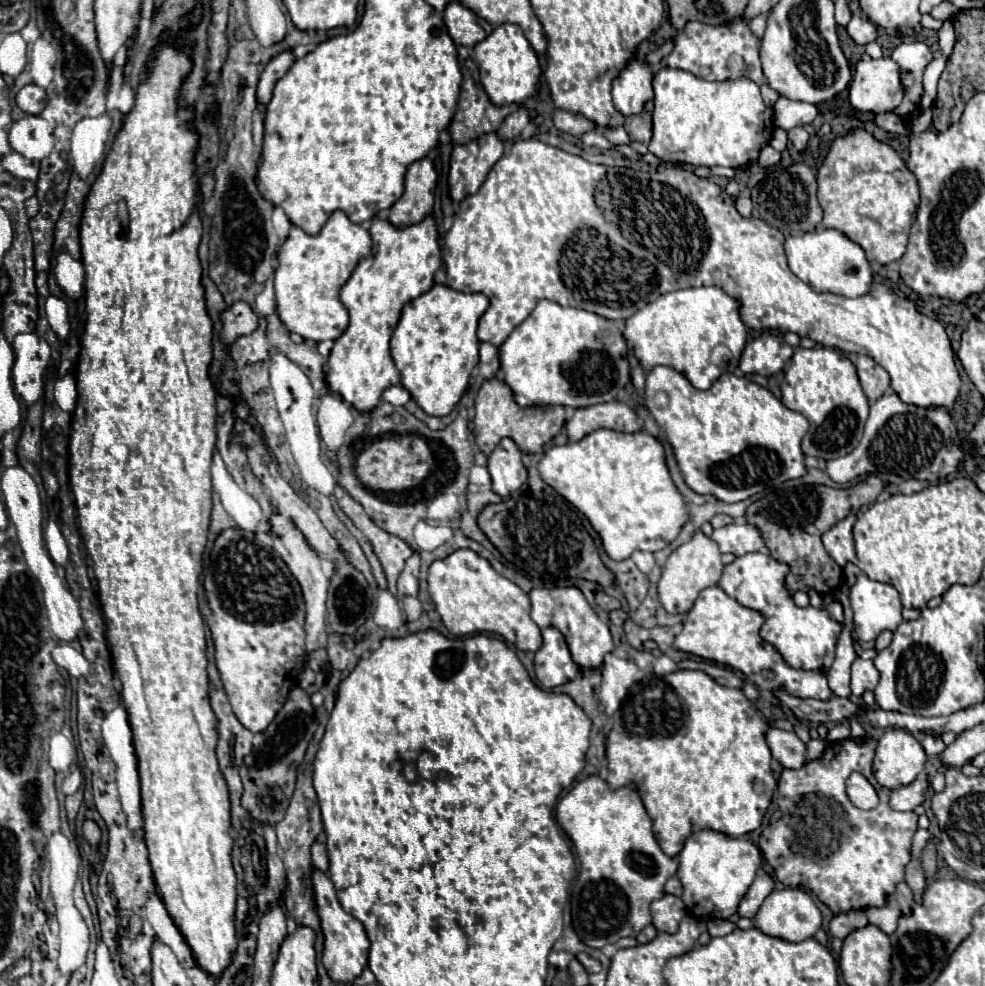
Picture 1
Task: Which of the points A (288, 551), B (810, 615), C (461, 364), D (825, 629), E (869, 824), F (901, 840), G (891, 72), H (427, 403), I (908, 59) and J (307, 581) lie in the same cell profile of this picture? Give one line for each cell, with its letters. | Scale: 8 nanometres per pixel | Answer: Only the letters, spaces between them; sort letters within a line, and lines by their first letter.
A J
B D
C H
E F
G
I

